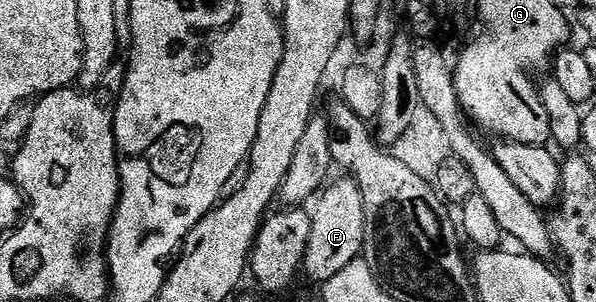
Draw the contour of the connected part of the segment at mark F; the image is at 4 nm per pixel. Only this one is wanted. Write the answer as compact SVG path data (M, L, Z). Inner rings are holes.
M353 177L332 178L320 190L310 208L311 228L309 241L305 245L302 274L316 285L328 283L345 265L360 258L365 241L365 205L361 201L361 189ZM315 206L315 207L314 207Z

